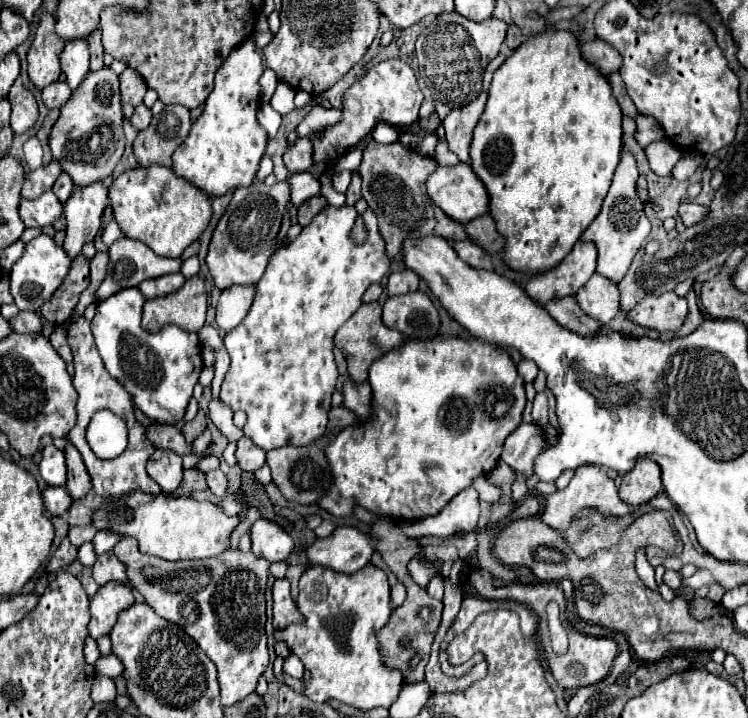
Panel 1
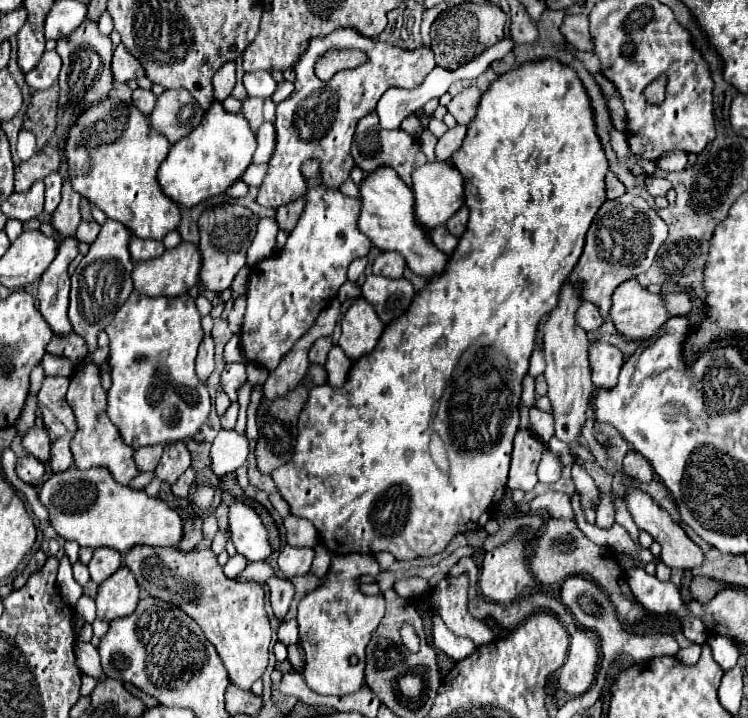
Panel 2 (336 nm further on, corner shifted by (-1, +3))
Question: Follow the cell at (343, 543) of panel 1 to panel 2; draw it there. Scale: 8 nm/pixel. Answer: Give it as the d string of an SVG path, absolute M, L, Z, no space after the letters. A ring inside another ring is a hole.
M285 545L279 553L279 569L283 571L283 575L287 579L297 577L297 575L305 575L311 569L311 561L313 561L313 549L311 547L291 547Z

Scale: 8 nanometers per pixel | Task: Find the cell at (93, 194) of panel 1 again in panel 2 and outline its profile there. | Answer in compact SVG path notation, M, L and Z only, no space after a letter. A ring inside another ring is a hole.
M69 237L59 243L57 257L49 265L49 269L39 279L39 311L43 319L49 323L51 331L59 337L67 337L73 333L71 321L67 317L69 307L69 263L77 257L77 239Z

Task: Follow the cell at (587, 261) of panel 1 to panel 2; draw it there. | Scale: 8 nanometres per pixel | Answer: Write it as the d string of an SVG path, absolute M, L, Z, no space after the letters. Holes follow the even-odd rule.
M565 283L559 295L557 307L551 311L549 321L545 323L545 337L543 337L543 351L547 359L547 385L549 385L549 401L555 417L555 437L561 439L563 443L573 443L587 419L587 409L589 409L589 397L593 393L593 383L591 383L591 371L589 371L589 359L587 359L587 349L589 349L589 339L587 333L577 327L575 321L575 311L577 303L581 297L577 295L577 289L571 283Z

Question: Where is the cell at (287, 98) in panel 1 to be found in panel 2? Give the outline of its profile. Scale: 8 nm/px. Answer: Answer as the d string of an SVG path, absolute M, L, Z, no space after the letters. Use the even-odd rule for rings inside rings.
M251 71L251 73L245 73L243 77L243 85L247 89L247 93L251 97L271 97L273 91L275 91L275 79L271 77L269 71Z

